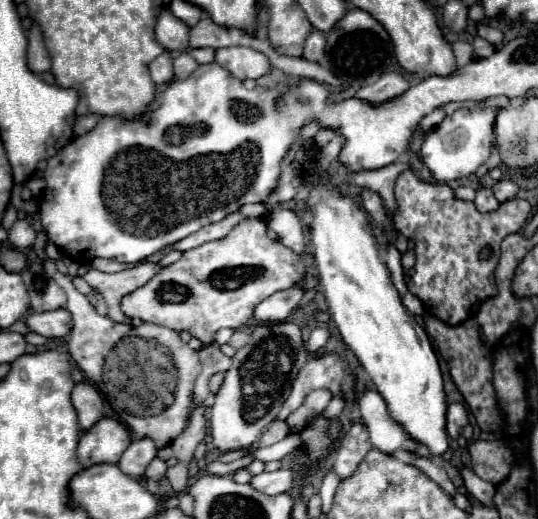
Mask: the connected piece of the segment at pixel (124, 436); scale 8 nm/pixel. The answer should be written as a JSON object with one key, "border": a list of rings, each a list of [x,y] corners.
{"border":[[[102,418],[94,428],[80,434],[78,442],[78,462],[82,468],[94,464],[116,464],[122,452],[130,446],[132,438],[128,428],[116,418]]]}

